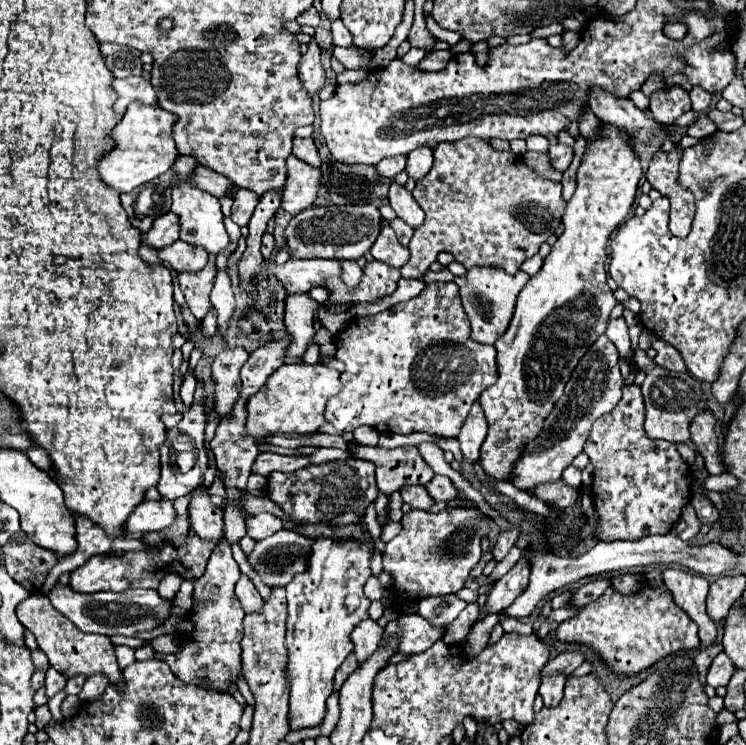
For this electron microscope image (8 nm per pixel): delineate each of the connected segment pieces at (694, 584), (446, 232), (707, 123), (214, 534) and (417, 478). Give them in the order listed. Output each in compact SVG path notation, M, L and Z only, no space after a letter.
M666 567L662 571L664 585L668 591L672 591L674 601L698 623L698 635L702 641L702 647L710 647L716 643L716 623L706 613L706 595L708 595L708 581L698 575L684 573L680 569Z
M472 137L452 145L438 145L434 151L432 171L428 177L416 183L412 195L424 209L426 221L420 229L414 231L414 237L408 245L410 259L400 269L404 279L420 279L436 261L440 251L450 251L454 259L466 269L498 267L508 275L516 275L520 265L536 255L538 247L556 231L566 209L566 201L562 199L562 185L558 181L536 177L512 151L496 151L484 141L472 141Z
M706 115L698 117L698 119L696 119L696 123L688 127L688 135L690 135L690 137L696 137L696 139L710 137L712 133L716 133L716 125L714 125Z
M194 495L188 509L192 529L202 541L214 541L214 543L224 541L222 509L212 505L210 495Z
M356 445L352 451L360 459L376 463L376 483L380 493L386 497L408 485L428 485L428 481L434 477L430 465L412 445L398 449Z

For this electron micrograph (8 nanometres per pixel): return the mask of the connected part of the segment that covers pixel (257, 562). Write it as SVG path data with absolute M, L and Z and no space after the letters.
M282 529L282 531L274 533L272 537L256 541L254 551L248 555L248 563L254 571L258 571L258 575L262 577L262 581L270 589L286 587L292 581L294 575L308 571L308 559L310 559L310 553L312 553L312 543L314 543L312 537L306 537L306 535L296 533L296 531Z

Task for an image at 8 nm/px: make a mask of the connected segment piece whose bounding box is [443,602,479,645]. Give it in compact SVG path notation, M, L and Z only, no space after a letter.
M468 603L466 609L447 627L443 637L447 645L461 643L470 632L473 624L479 616L479 605Z

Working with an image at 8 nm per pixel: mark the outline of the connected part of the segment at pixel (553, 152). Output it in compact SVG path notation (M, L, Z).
M552 145L550 151L550 161L552 161L552 167L560 173L564 173L572 161L572 147L566 147L566 145Z

